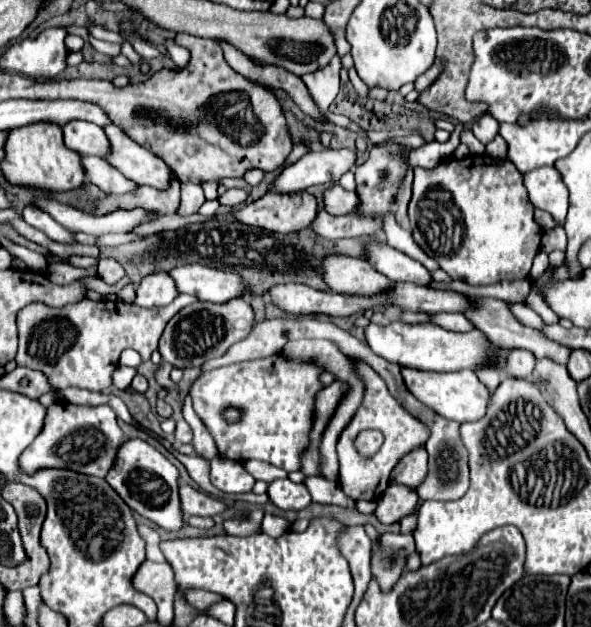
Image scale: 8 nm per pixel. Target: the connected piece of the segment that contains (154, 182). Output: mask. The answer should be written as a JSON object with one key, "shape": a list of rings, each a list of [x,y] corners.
{"shape":[[[113,123],[105,127],[105,133],[113,143],[113,155],[107,161],[117,167],[127,179],[155,189],[167,189],[171,185],[175,175],[165,161],[137,145]]]}

